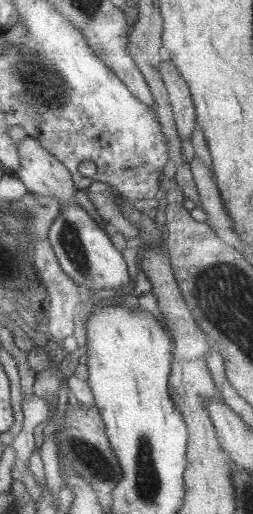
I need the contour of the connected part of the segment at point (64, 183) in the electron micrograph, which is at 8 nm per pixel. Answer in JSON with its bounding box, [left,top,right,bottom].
[16,136,80,210]

